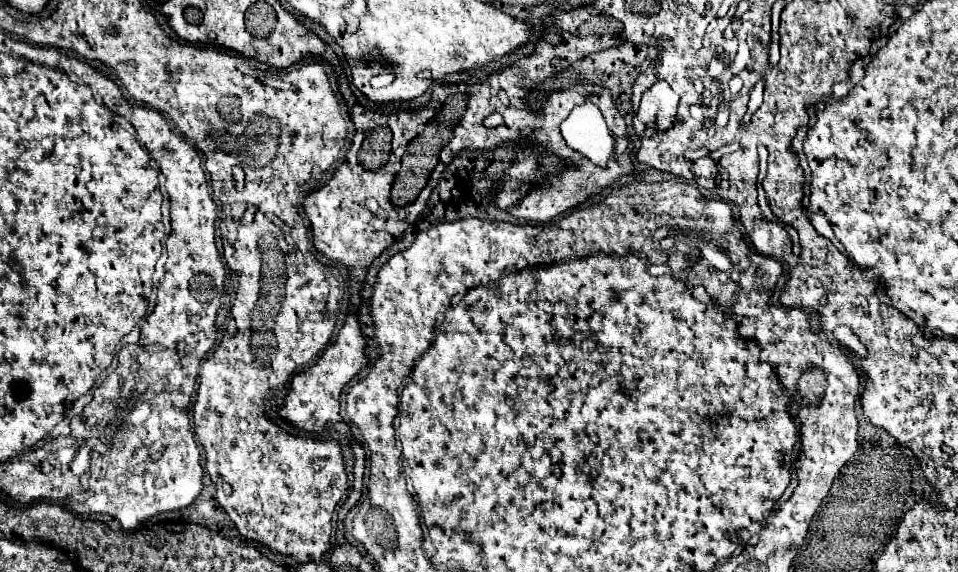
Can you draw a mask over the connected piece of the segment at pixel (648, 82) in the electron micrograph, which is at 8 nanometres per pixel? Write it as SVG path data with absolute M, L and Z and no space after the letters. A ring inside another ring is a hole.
M644 72L644 74L638 76L638 80L634 82L634 86L632 86L632 106L634 106L634 110L636 110L638 104L640 104L642 92L648 90L648 88L652 86L652 82L654 82L654 76L652 76L650 72Z

